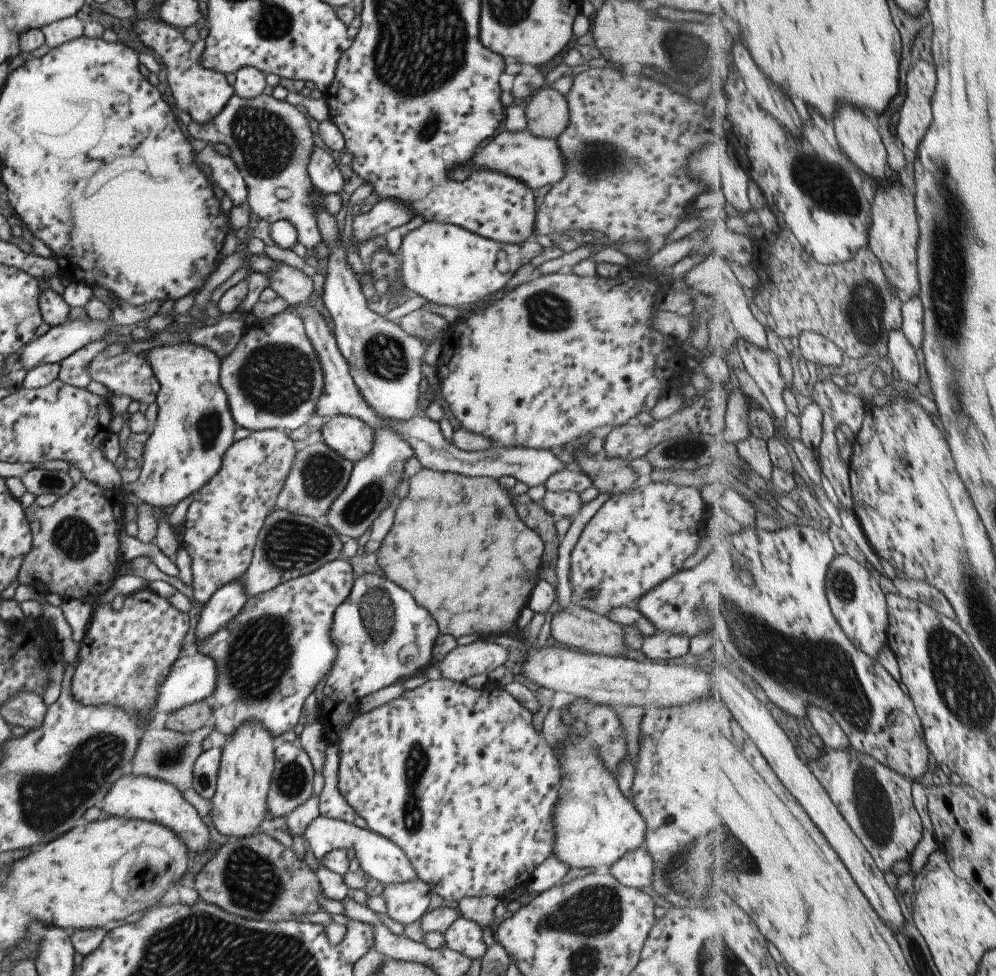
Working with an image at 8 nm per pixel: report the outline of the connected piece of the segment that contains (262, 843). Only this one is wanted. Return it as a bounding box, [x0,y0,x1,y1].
[195,832,322,923]

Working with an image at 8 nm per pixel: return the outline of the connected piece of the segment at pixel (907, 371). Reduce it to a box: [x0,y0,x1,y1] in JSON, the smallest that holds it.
[890,329,922,387]

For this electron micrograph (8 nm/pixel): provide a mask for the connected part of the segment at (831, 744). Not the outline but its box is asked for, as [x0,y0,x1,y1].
[807,706,853,750]

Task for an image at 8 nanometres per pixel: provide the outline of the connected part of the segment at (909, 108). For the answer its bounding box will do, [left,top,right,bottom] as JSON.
[894,62,938,154]

